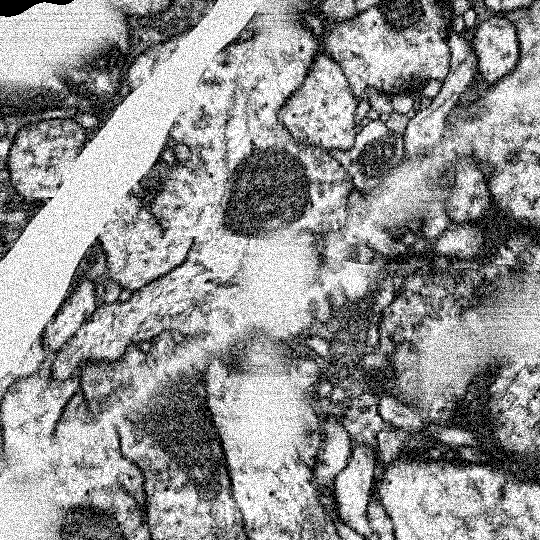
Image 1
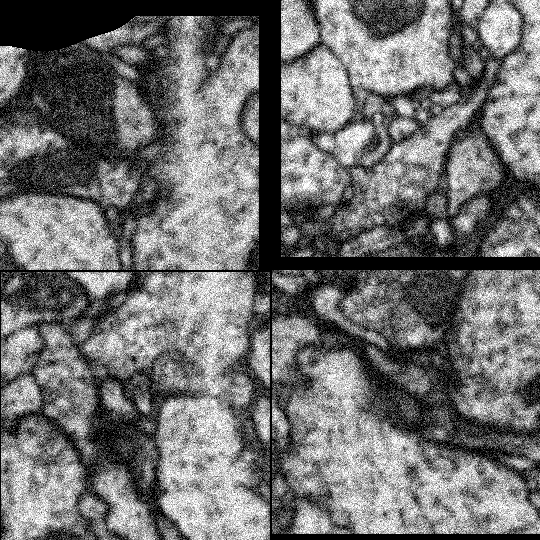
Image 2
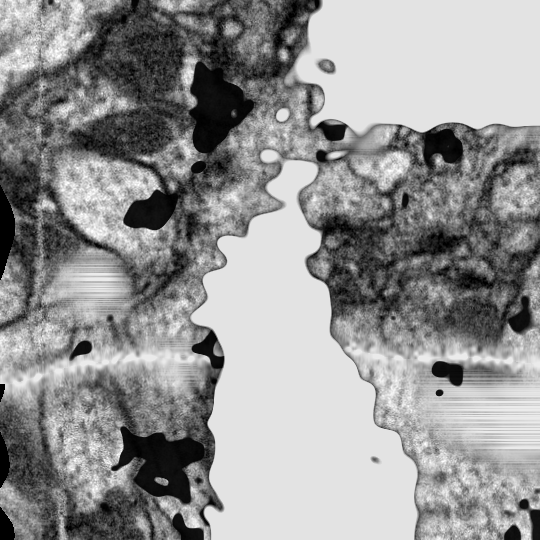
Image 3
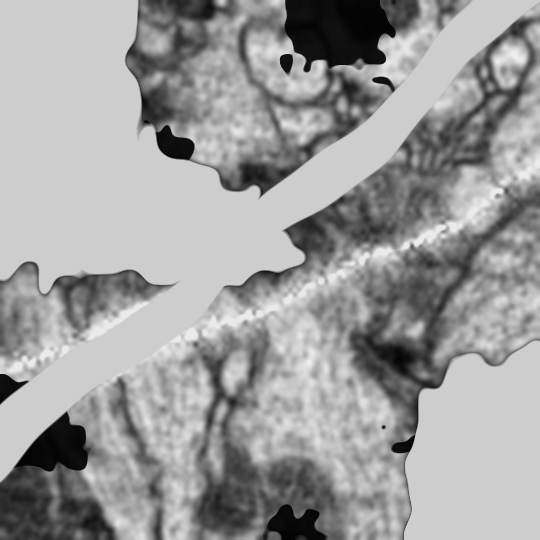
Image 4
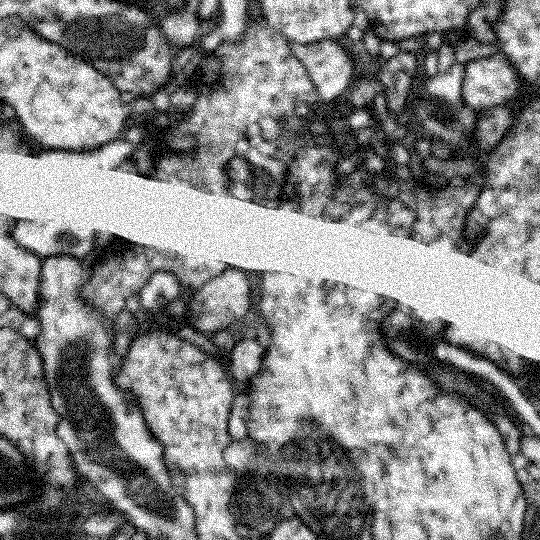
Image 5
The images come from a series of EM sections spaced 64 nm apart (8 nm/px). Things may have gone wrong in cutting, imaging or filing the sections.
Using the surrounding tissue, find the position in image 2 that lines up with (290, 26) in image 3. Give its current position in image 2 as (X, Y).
(218, 35)

